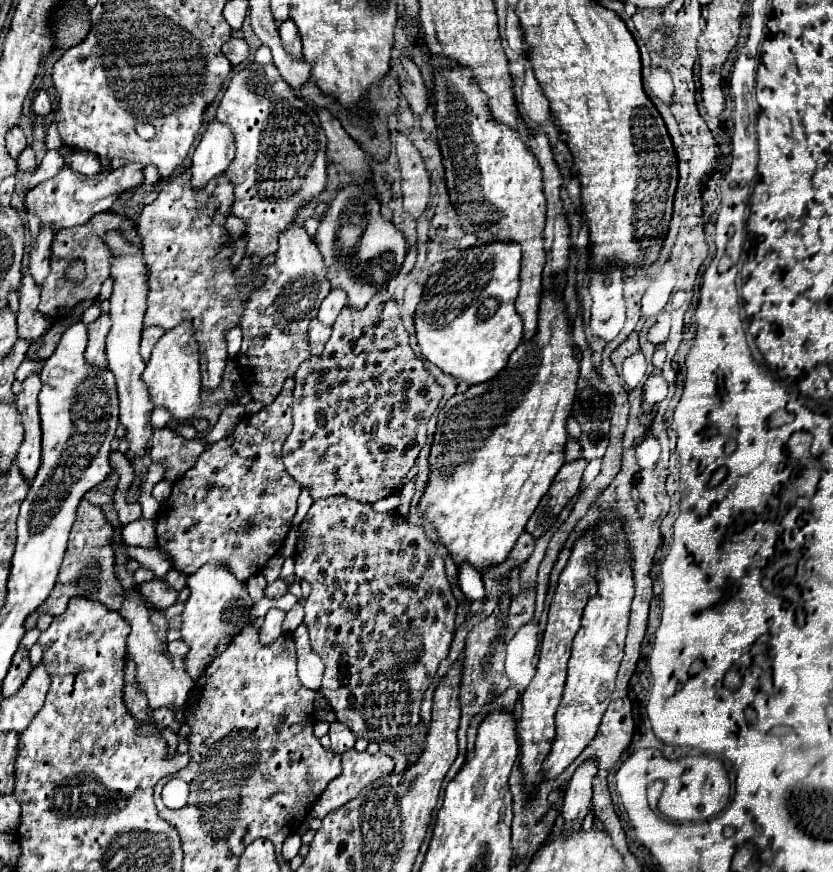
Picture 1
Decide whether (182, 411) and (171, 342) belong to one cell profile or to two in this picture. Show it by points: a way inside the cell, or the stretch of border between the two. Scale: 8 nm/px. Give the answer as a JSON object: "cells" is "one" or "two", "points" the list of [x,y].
{"cells":"one","points":[[180,377]]}

